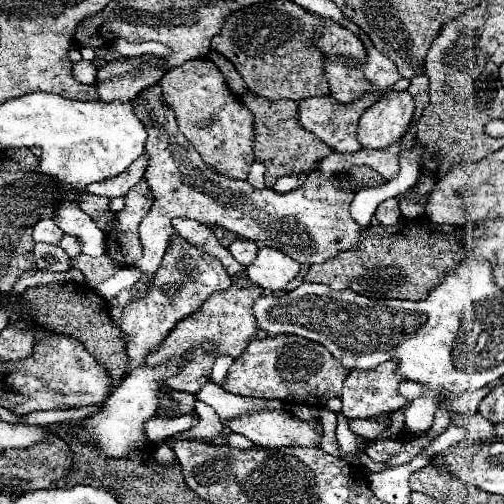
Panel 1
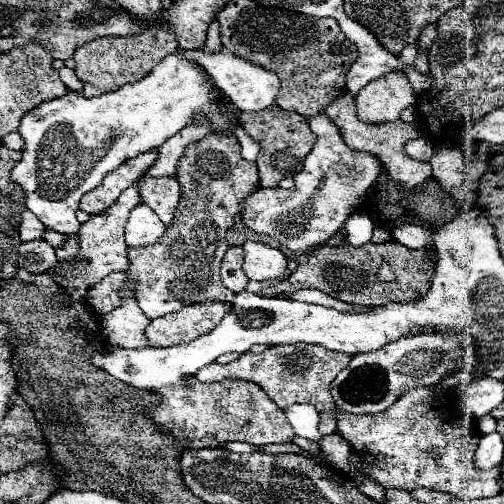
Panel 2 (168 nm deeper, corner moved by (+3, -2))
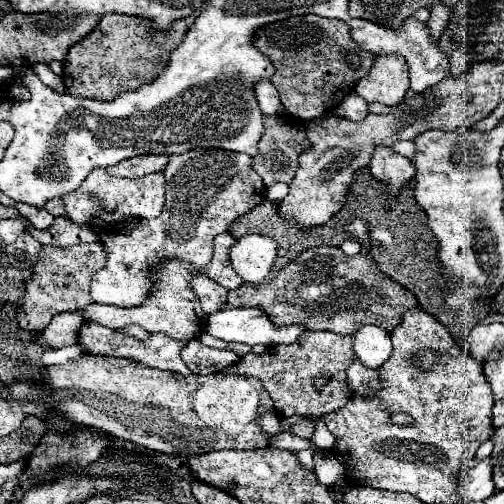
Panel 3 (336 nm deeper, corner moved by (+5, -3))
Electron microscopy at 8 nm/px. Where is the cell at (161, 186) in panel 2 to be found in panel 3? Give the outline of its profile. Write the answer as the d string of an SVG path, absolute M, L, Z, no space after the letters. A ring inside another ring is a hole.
M104 168L92 170L84 184L76 192L70 192L62 198L66 208L66 218L76 224L94 226L104 232L112 232L116 226L122 226L128 218L156 218L164 206L164 174L154 172L136 180L108 176Z

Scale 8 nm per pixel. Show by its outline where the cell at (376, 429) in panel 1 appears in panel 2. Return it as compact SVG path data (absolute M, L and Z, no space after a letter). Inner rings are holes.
M418 387L402 395L388 411L378 415L352 415L340 413L338 415L338 433L354 447L360 461L370 465L368 475L380 483L384 489L406 489L412 491L414 487L428 487L436 491L446 491L462 499L482 499L494 497L502 491L500 475L484 475L474 467L474 451L478 443L478 429L476 419L470 419L462 407L460 399L450 393L438 395L430 387Z

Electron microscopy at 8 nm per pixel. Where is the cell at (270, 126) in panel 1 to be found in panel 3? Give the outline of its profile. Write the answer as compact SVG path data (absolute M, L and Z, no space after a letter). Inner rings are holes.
M288 114L264 116L264 126L266 126L266 132L260 138L260 150L254 156L252 168L262 176L266 186L272 186L276 182L290 184L290 180L294 178L294 172L298 168L298 156L310 148L310 142L306 138L306 128L300 120L296 120L294 116L288 116Z

